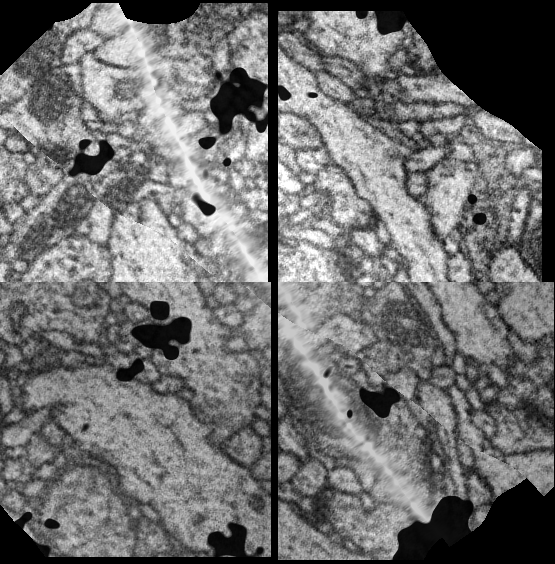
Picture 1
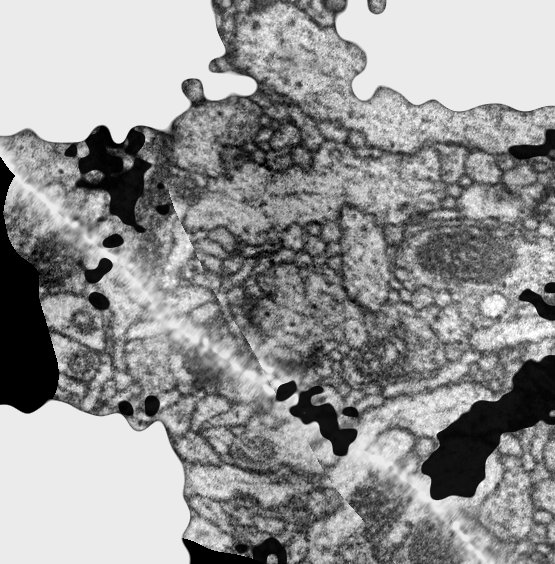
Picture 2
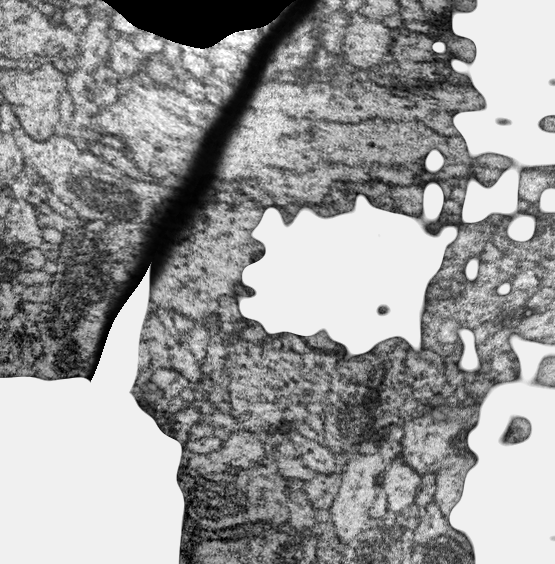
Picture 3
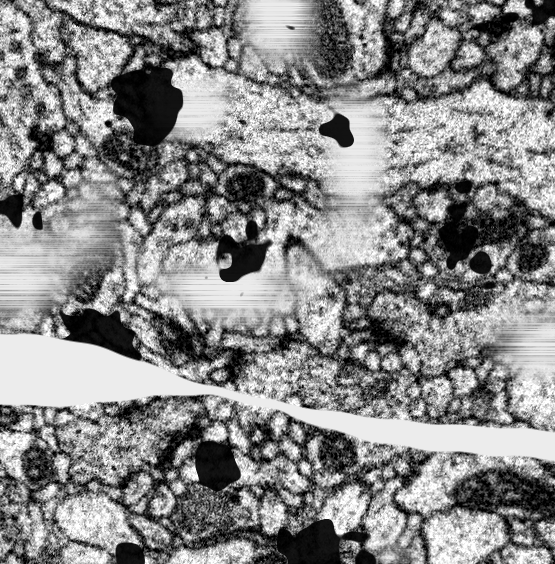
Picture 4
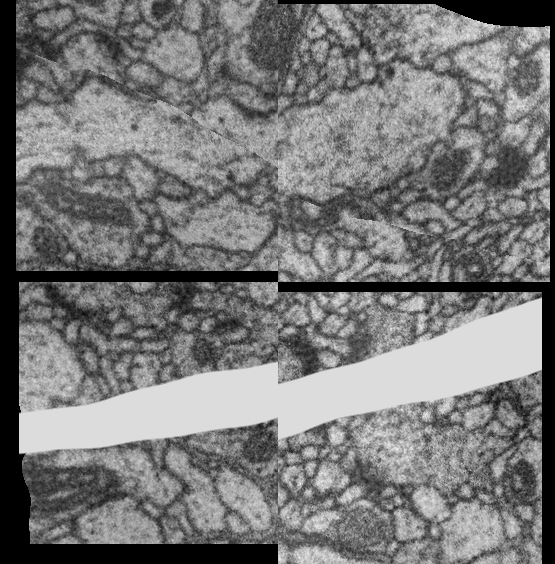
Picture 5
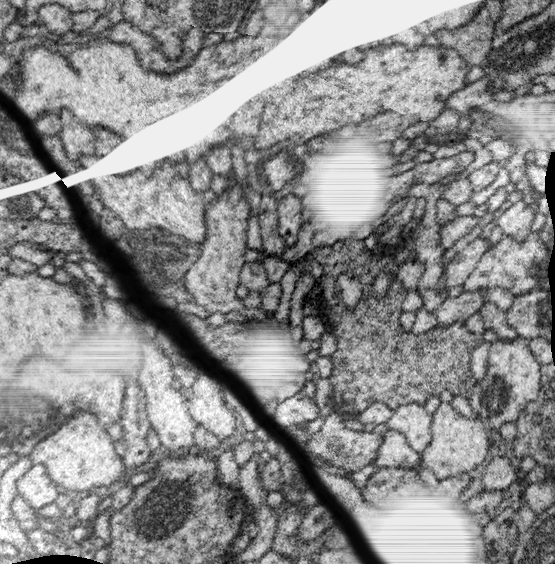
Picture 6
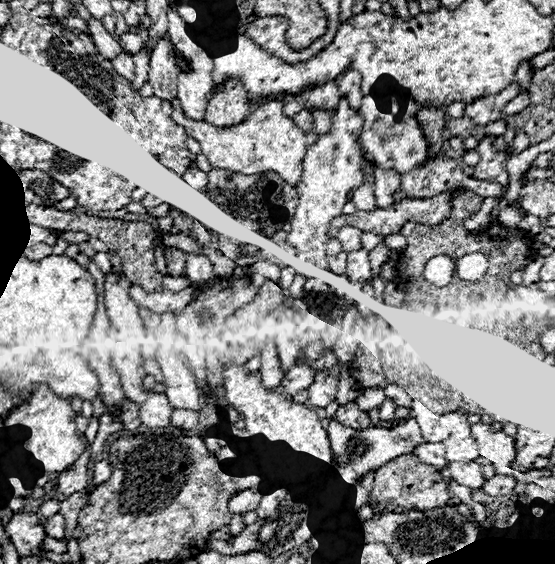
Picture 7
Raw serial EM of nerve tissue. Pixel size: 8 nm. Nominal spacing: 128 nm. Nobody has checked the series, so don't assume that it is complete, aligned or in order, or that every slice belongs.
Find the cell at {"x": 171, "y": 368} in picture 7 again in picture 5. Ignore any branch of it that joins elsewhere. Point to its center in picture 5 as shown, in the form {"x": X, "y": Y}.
{"x": 240, "y": 494}

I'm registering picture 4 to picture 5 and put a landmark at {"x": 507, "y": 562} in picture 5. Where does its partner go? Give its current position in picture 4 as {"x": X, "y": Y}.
{"x": 58, "y": 550}

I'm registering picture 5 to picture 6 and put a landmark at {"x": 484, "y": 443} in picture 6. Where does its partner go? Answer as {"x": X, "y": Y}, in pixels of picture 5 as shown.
{"x": 502, "y": 524}

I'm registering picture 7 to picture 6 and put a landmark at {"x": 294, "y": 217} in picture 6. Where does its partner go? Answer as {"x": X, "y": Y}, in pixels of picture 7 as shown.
{"x": 394, "y": 193}

